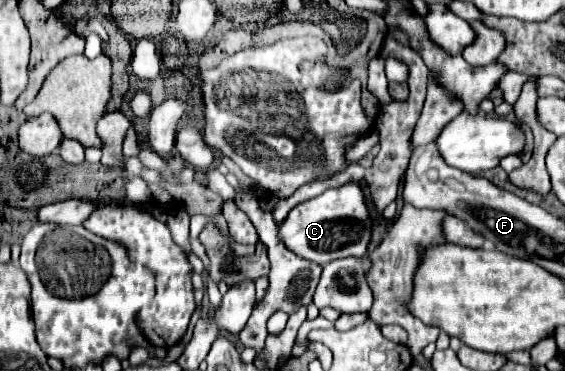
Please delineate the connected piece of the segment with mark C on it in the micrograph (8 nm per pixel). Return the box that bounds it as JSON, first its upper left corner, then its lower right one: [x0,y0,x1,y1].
[279,184,371,266]

